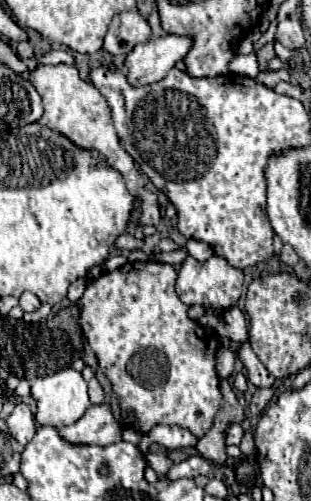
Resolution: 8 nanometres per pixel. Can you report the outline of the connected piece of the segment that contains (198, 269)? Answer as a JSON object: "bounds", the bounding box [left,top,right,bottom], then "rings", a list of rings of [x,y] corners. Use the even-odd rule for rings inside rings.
{"bounds":[176,255,244,329],"rings":[[[188,255],[178,271],[178,281],[176,281],[176,293],[178,293],[180,301],[186,305],[202,305],[204,315],[202,315],[202,319],[198,319],[198,323],[202,327],[210,327],[210,329],[216,329],[222,313],[238,303],[238,299],[242,295],[242,287],[244,287],[242,271],[236,267],[230,267],[218,255],[212,255],[206,261],[198,261],[192,255]]]}

